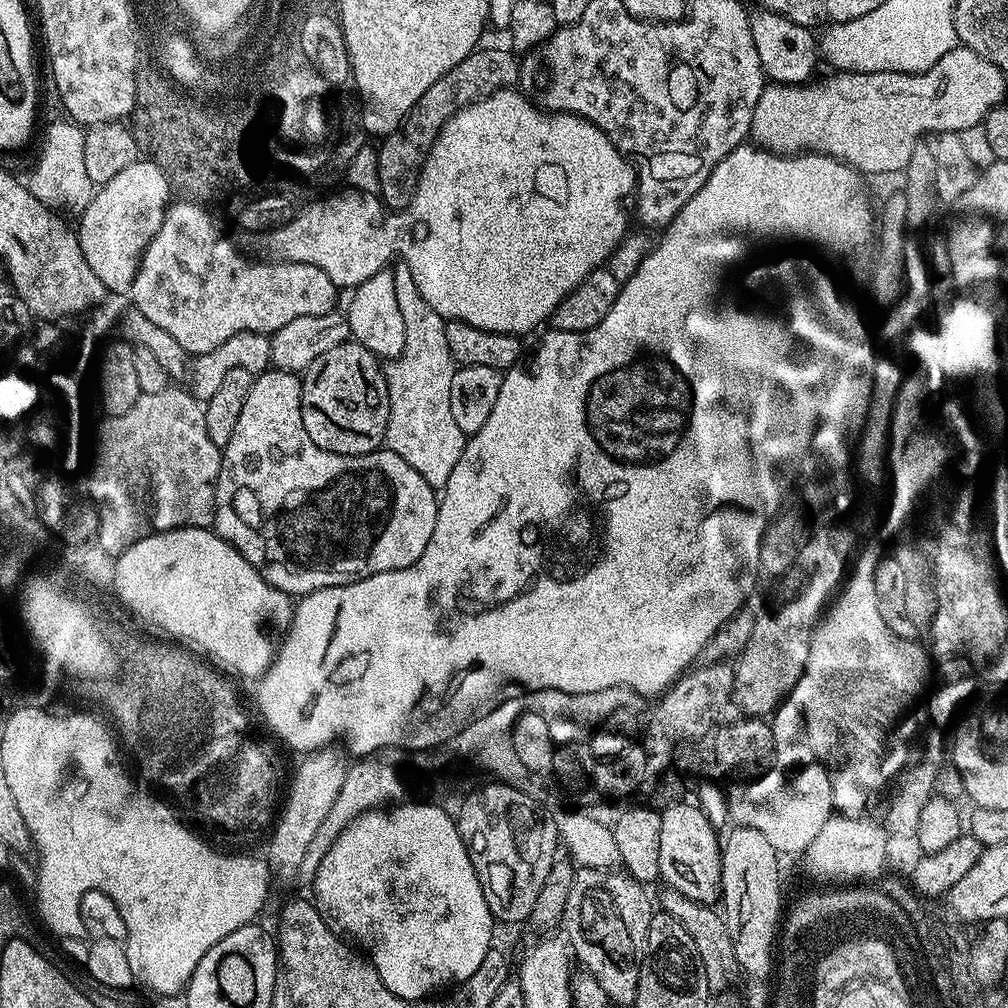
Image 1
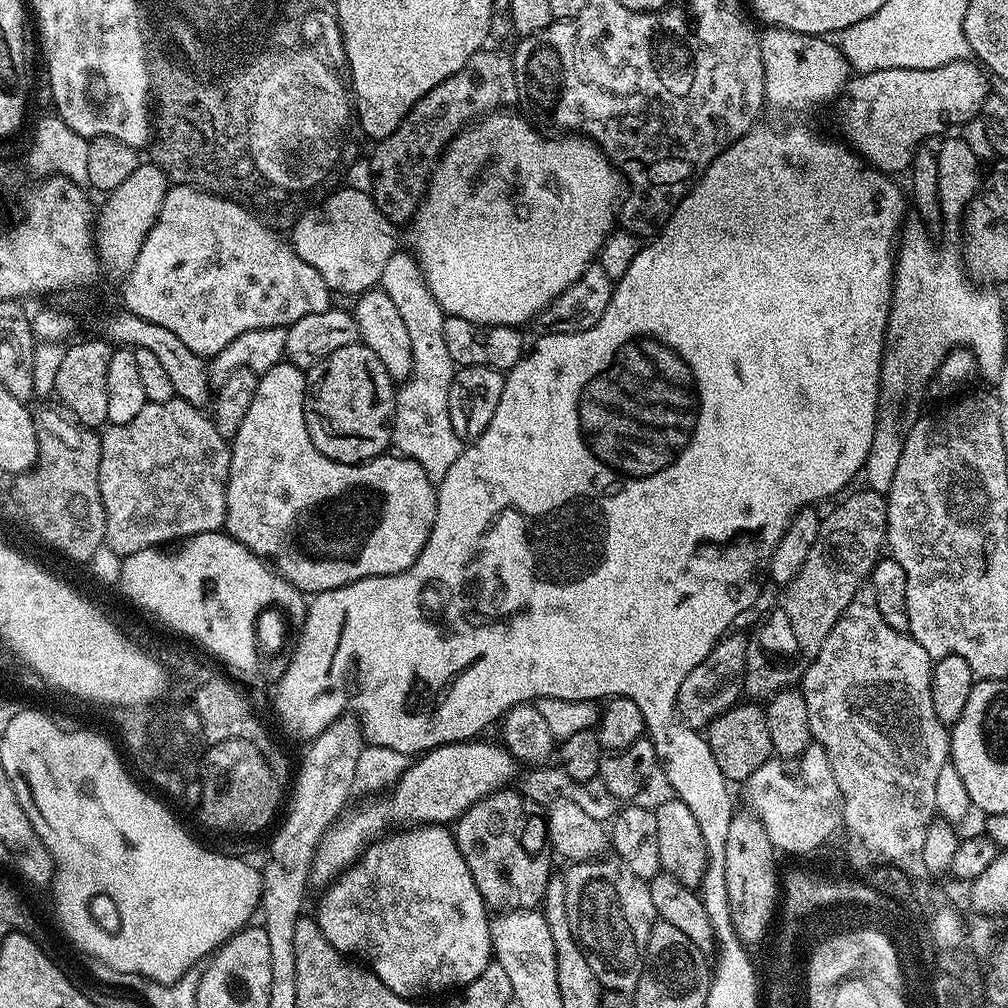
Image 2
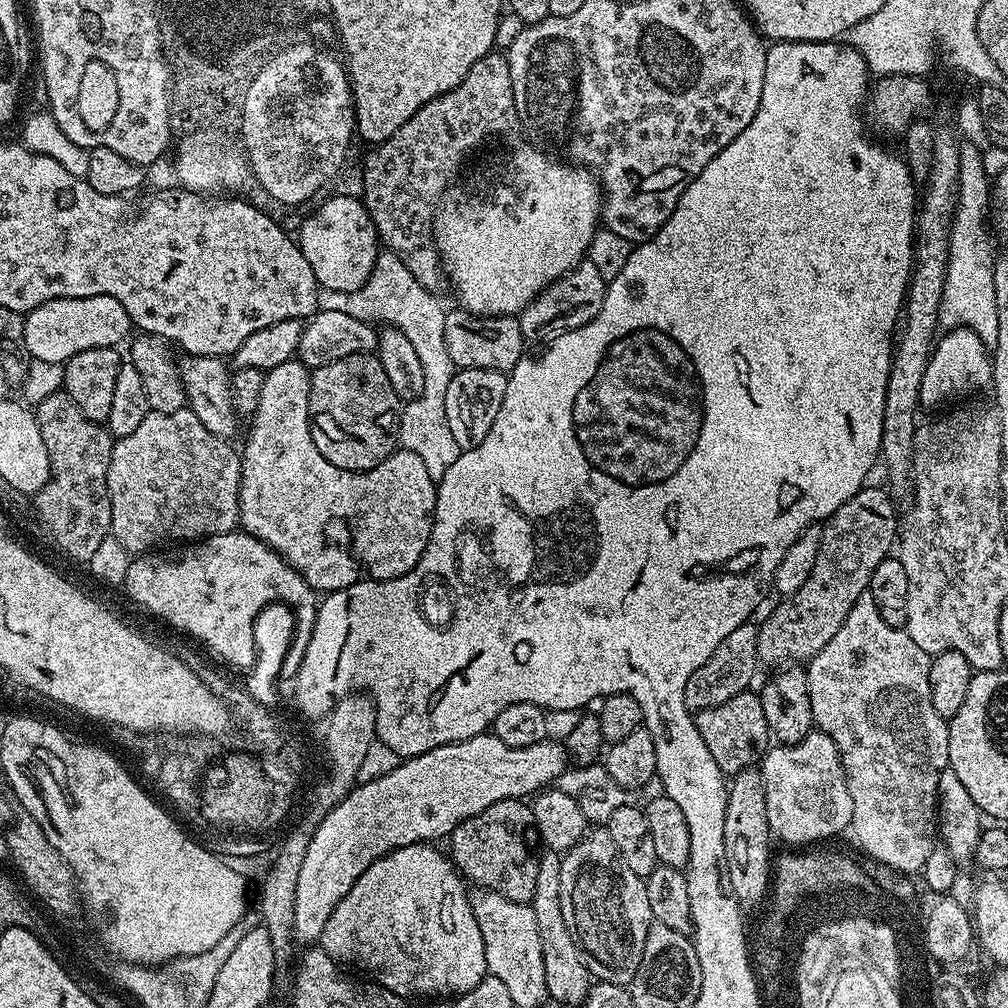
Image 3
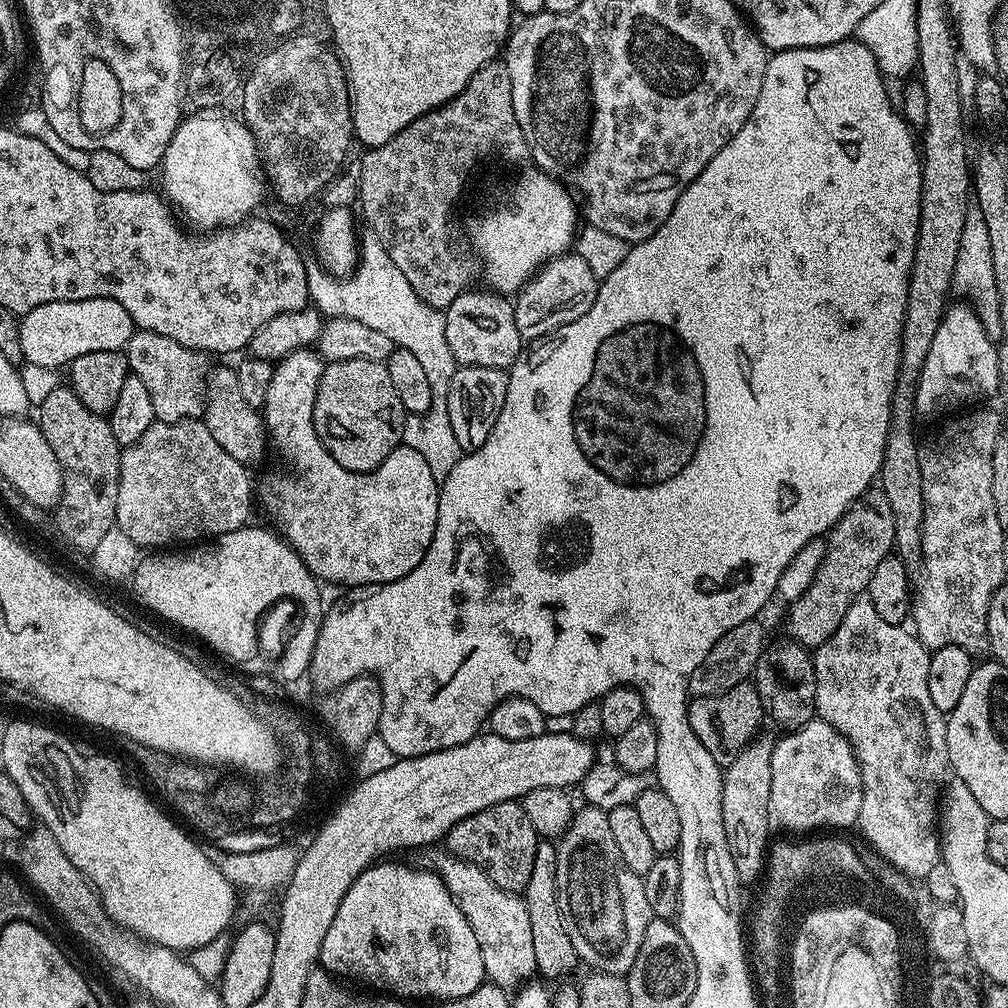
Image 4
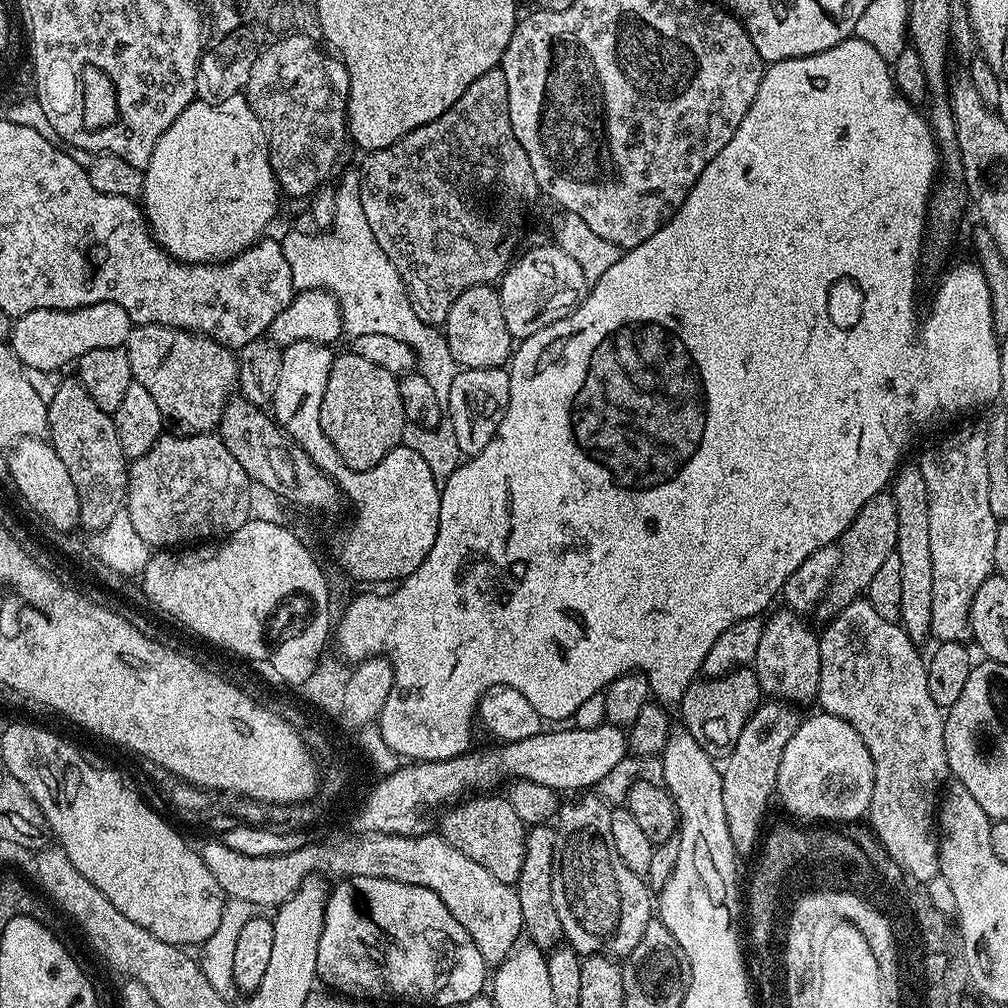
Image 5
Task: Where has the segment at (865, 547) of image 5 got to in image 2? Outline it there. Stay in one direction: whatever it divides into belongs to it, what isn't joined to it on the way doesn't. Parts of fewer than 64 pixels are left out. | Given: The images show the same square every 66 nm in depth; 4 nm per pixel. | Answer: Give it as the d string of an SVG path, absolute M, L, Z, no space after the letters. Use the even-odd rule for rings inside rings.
M861 488L862 490L850 495L846 500L841 499L836 509L827 517L826 515L820 521L820 529L818 530L818 538L814 538L814 546L810 546L810 554L806 554L806 562L802 562L802 570L798 570L798 574L791 582L783 585L780 601L772 608L772 613L757 626L748 636L748 649L746 650L746 670L744 671L744 692L747 693L753 701L764 702L769 696L773 696L775 692L783 692L785 688L793 683L792 679L803 677L805 670L814 662L814 658L818 654L818 650L822 650L822 642L826 642L826 638L830 634L830 630L834 630L834 626L843 616L846 606L850 606L850 602L854 598L854 594L858 594L860 588L865 587L866 581L871 577L872 568L876 565L876 561L881 559L882 553L886 548L888 538L888 502L885 493L875 492L869 488Z

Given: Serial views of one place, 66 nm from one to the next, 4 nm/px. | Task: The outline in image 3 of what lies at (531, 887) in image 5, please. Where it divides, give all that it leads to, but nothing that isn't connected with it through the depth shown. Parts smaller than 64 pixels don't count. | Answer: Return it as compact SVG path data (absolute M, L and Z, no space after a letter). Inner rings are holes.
M545 851L538 862L538 882L534 884L531 906L538 922L538 938L542 938L542 964L546 966L546 988L549 997L560 1004L583 1005L591 990L594 977L588 971L584 953L570 934L566 918L562 918L562 856L559 852Z

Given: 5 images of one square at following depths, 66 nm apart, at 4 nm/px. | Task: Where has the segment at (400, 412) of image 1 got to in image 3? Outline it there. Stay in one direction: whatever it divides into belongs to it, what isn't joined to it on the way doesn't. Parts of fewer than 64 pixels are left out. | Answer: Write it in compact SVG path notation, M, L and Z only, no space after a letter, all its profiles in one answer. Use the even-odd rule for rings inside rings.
M381 251L376 257L376 264L368 275L368 281L357 292L324 292L322 296L323 310L342 310L359 320L377 322L384 320L385 325L400 328L410 338L410 343L418 353L422 362L424 389L417 400L407 401L400 414L400 435L398 444L405 452L418 454L430 473L430 478L439 481L454 466L462 449L454 442L454 434L450 434L450 422L446 422L446 386L450 382L454 365L450 358L450 350L446 350L446 334L444 318L446 308L440 305L441 297L435 292L428 292L406 270L406 266L393 252Z

